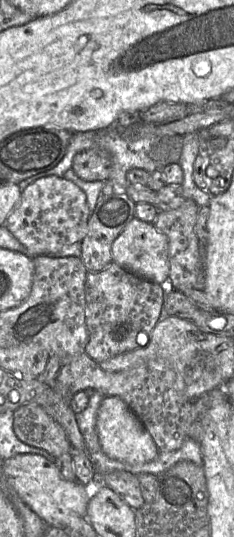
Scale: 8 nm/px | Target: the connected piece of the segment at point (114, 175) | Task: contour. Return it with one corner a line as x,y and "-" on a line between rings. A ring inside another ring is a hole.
115,124
107,129
73,133
69,145
67,147
66,153
62,160
55,167
21,181
19,184
17,184
20,191
22,192
28,185
32,184
39,178
47,176
64,177
65,172
72,168
73,158
77,153
96,148
107,151
111,156
112,164
109,180
113,182
115,186
115,192
122,194
126,193
126,188
130,184
126,178
128,170
132,168
140,168
144,169
148,173
151,173
157,169
157,166
155,162
152,160
152,158
149,156
149,153
153,146
161,138
158,138
156,136
124,137
123,135
121,135
122,129
124,128
118,128

